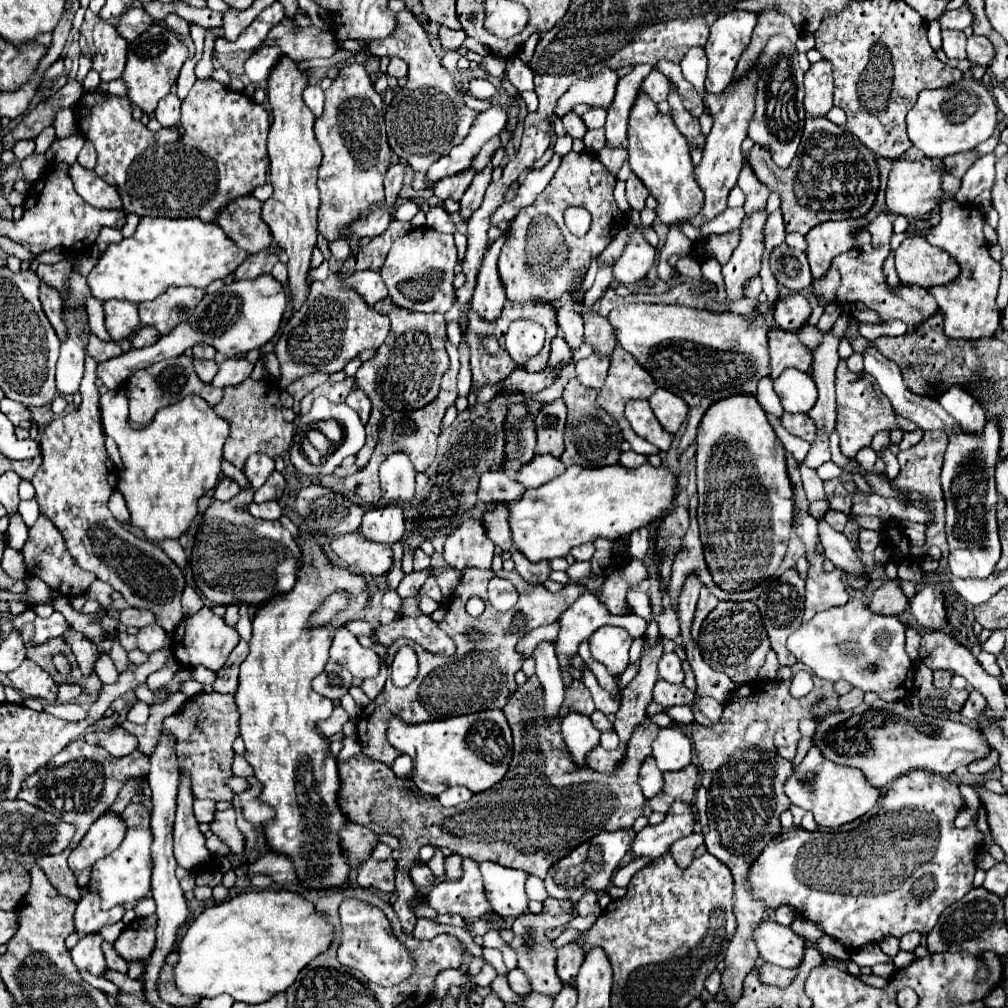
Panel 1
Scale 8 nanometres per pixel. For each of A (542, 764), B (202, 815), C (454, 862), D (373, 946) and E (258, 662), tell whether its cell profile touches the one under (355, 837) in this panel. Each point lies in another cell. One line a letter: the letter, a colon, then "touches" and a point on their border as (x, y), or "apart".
A: touches (364, 826)
B: apart
C: apart
D: apart
E: touches (341, 845)

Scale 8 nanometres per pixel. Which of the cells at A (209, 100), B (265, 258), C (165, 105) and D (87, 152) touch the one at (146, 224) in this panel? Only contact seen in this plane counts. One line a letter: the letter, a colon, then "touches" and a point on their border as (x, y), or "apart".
A: touches (179, 217)
B: touches (240, 264)
C: apart
D: apart

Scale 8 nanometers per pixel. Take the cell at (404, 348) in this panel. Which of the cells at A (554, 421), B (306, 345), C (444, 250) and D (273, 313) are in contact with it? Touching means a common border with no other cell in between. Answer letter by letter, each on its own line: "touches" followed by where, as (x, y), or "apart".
A: apart
B: touches (389, 328)
C: touches (413, 310)
D: apart

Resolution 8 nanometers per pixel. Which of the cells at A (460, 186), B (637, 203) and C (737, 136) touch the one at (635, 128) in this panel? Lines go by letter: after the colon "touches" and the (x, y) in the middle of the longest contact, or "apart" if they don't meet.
A: apart
B: touches (642, 182)
C: touches (700, 190)

